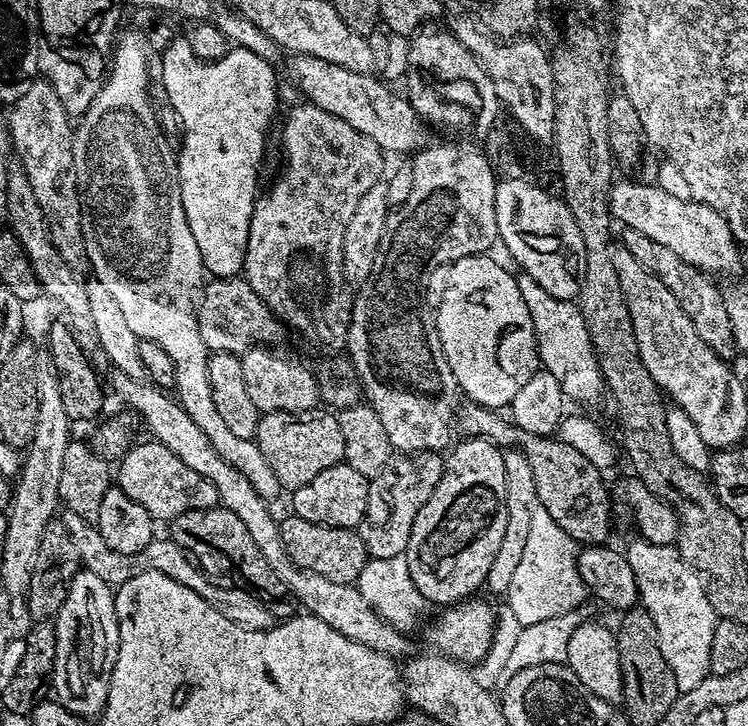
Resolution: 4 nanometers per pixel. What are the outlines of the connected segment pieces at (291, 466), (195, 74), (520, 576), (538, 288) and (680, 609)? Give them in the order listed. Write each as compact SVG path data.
M317 406L310 412L295 413L291 418L285 419L288 420L285 424L280 424L280 419L282 416L279 411L269 410L263 413L258 422L255 441L270 470L274 470L281 489L301 488L322 474L322 470L344 460L342 429L335 411Z
M171 46L163 51L159 60L161 68L160 76L164 79L165 86L168 87L168 100L170 103L176 104L176 112L184 122L184 145L179 145L178 163L180 165L180 188L184 191L184 209L186 210L186 218L191 223L190 230L198 242L198 250L202 254L207 271L213 277L239 277L244 271L244 261L242 258L246 254L251 215L258 199L258 191L256 192L256 160L260 160L264 156L264 135L267 134L268 127L272 124L272 115L276 112L275 108L272 107L273 65L264 63L260 57L249 55L249 52L244 48L234 46L229 47L227 53L222 58L202 61L195 56L192 48L187 46L181 46L181 48Z
M542 506L530 522L530 535L526 538L526 551L518 567L507 577L508 608L516 615L517 625L542 622L543 619L562 615L581 603L586 589L580 583L580 572L576 568L578 545L566 534L564 524L556 521L547 507Z
M520 274L516 281L518 290L522 290L523 311L536 331L536 354L543 371L558 378L558 386L562 386L569 401L598 403L600 391L603 393L606 385L579 307L571 299L551 296L532 276Z
M633 538L626 547L626 555L630 570L634 570L634 582L638 582L639 603L648 611L650 618L654 618L654 626L658 626L658 650L662 650L662 658L665 659L670 677L677 682L679 693L694 690L694 686L698 686L698 682L710 674L710 646L718 623L716 612L710 606L705 581L671 544L655 544L649 540Z

